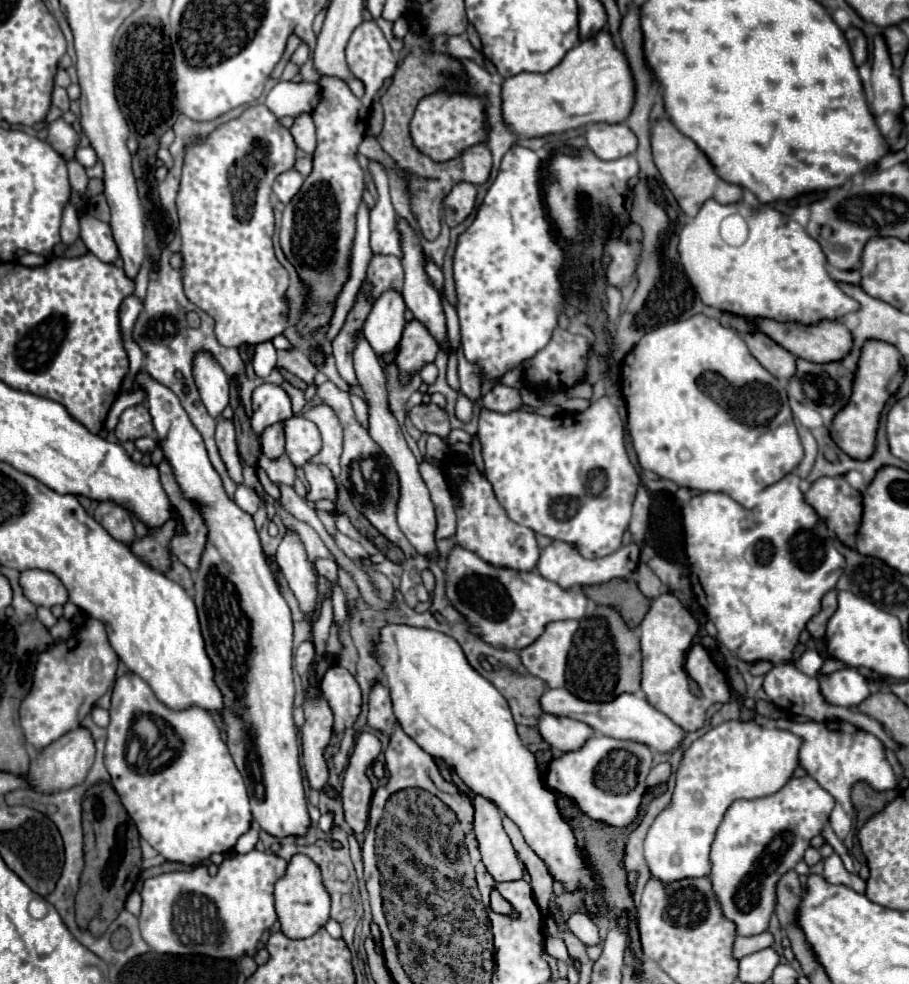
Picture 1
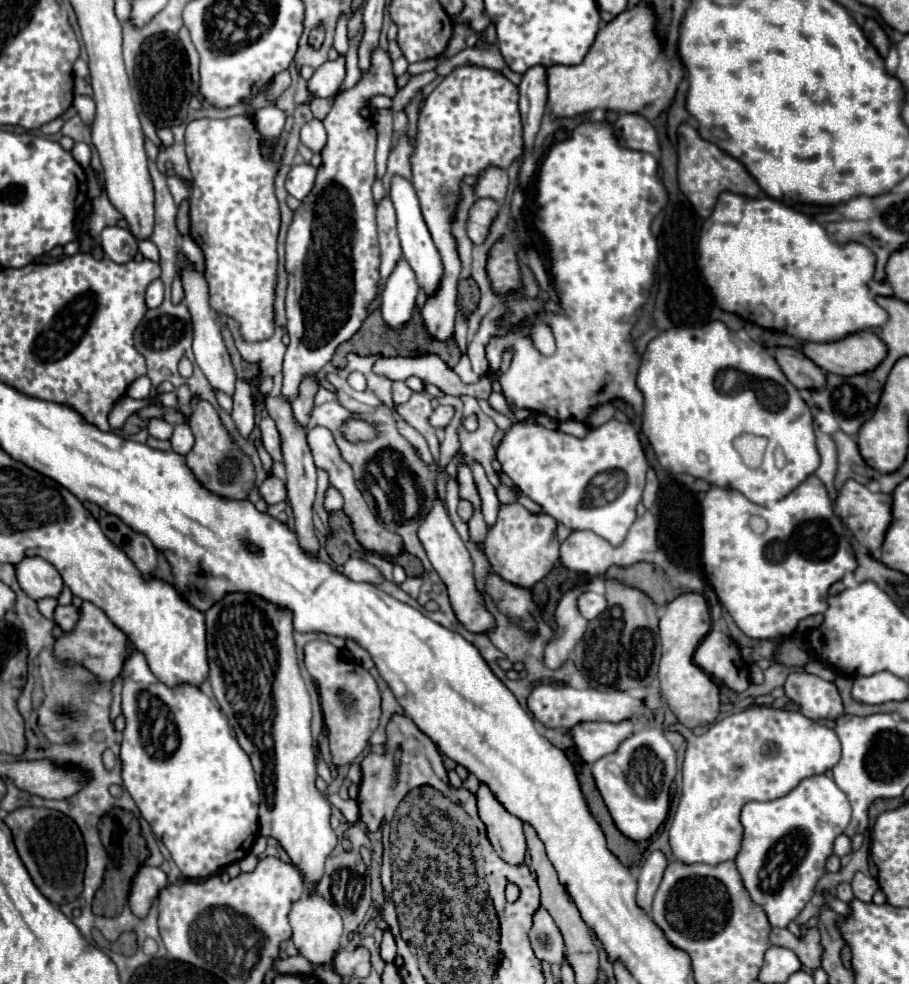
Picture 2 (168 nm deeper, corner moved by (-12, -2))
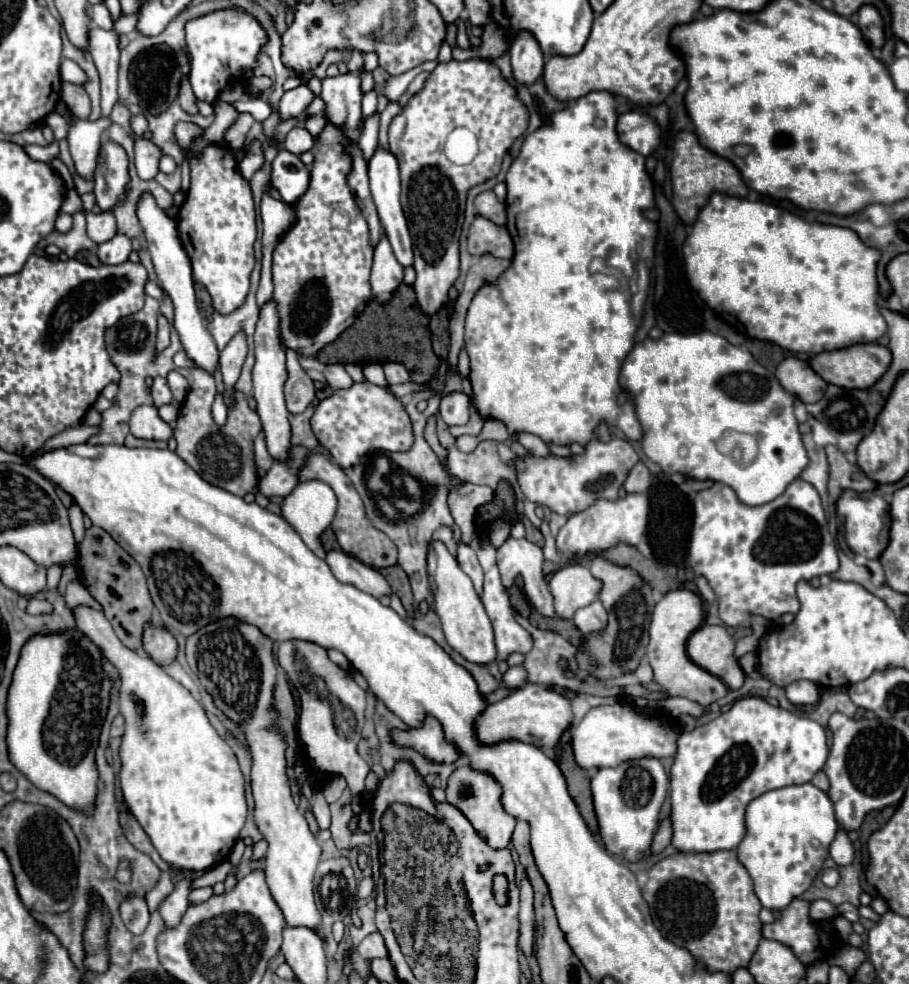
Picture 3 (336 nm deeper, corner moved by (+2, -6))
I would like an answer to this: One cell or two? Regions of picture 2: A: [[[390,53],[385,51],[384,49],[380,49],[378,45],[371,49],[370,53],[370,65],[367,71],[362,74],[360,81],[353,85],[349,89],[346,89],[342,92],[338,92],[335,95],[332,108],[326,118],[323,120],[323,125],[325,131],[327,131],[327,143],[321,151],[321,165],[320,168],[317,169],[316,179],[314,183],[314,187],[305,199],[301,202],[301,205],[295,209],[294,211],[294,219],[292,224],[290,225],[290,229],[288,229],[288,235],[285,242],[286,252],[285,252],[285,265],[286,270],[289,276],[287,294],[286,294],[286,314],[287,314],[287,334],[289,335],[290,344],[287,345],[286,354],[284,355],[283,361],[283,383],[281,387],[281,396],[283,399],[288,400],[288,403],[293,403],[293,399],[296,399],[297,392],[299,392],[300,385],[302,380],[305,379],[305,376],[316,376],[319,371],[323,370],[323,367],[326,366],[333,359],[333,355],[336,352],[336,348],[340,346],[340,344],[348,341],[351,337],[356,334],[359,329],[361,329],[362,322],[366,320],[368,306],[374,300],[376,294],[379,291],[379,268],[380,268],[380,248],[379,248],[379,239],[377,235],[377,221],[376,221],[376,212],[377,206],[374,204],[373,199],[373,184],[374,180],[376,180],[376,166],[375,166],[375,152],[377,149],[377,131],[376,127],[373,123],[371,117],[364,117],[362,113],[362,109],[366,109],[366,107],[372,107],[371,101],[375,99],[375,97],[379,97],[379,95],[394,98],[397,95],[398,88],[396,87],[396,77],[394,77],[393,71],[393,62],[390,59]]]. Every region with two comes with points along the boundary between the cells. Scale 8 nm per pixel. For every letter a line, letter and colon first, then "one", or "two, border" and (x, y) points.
A: one

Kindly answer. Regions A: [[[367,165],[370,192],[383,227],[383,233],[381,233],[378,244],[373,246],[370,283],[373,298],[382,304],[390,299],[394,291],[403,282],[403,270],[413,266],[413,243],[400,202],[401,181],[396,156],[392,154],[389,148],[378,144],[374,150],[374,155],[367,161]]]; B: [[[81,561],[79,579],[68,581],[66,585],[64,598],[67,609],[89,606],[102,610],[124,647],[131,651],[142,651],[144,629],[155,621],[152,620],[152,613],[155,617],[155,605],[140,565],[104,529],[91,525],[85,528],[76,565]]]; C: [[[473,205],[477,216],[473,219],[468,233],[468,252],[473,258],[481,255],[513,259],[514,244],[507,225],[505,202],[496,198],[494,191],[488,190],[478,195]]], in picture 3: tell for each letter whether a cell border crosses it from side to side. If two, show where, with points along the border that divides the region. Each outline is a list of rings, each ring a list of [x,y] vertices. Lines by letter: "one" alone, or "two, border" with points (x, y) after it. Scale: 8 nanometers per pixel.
A: two, border (383, 232), (389, 241), (390, 249), (395, 259), (404, 268)
B: two, border (79, 578), (89, 594), (101, 609)
C: two, border (477, 215), (479, 214), (504, 226)

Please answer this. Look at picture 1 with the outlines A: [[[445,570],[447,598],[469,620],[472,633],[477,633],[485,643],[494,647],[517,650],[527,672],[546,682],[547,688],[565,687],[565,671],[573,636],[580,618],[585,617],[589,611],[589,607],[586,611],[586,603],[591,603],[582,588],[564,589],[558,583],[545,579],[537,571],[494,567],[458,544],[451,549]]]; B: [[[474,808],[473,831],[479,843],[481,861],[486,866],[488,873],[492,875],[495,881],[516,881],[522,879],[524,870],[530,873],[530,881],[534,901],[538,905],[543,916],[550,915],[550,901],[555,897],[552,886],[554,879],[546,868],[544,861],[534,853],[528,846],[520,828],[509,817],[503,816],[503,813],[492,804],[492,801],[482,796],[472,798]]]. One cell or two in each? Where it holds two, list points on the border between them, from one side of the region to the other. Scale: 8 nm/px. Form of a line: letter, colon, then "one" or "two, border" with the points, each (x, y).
A: two, border (578, 620), (567, 618), (550, 621), (531, 643), (518, 651)
B: two, border (503, 816), (503, 829), (525, 869)

